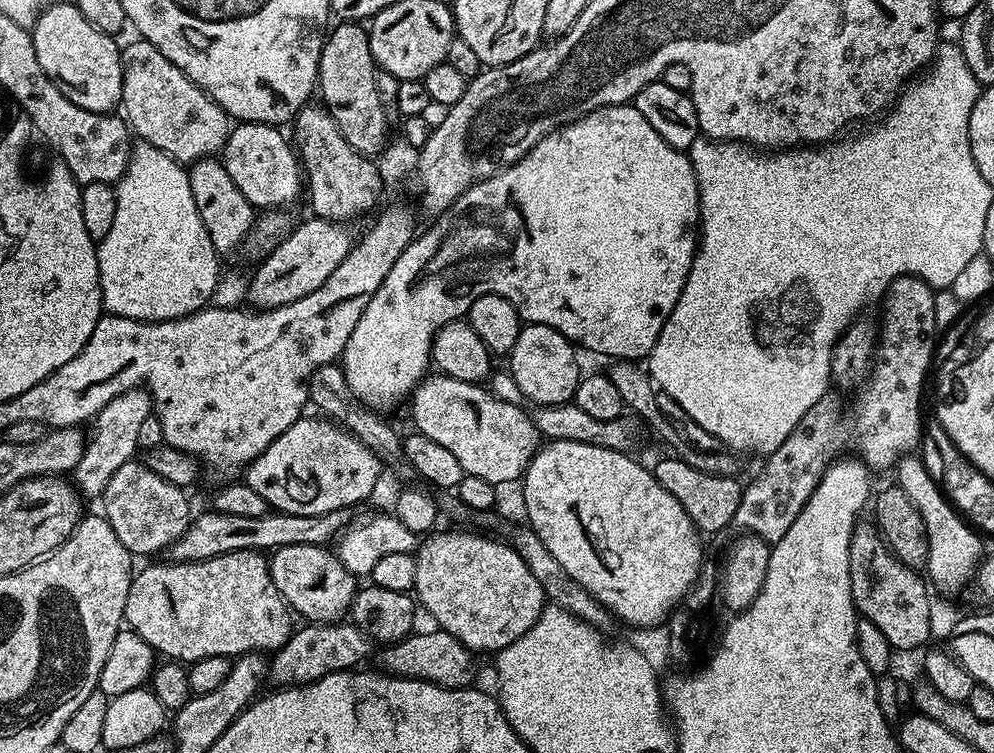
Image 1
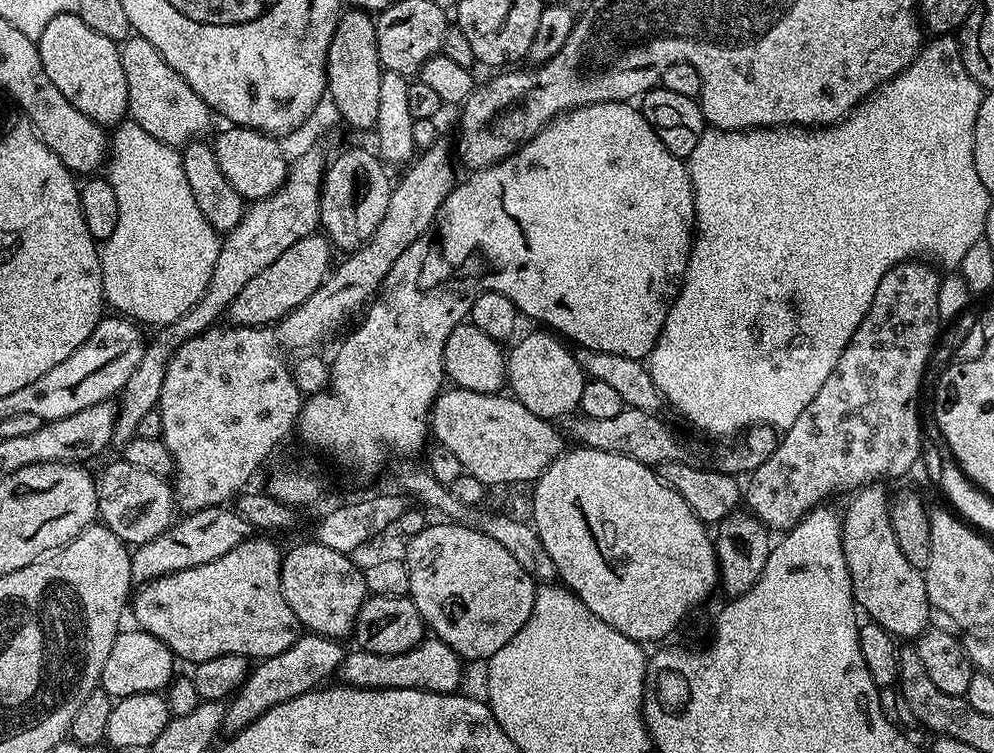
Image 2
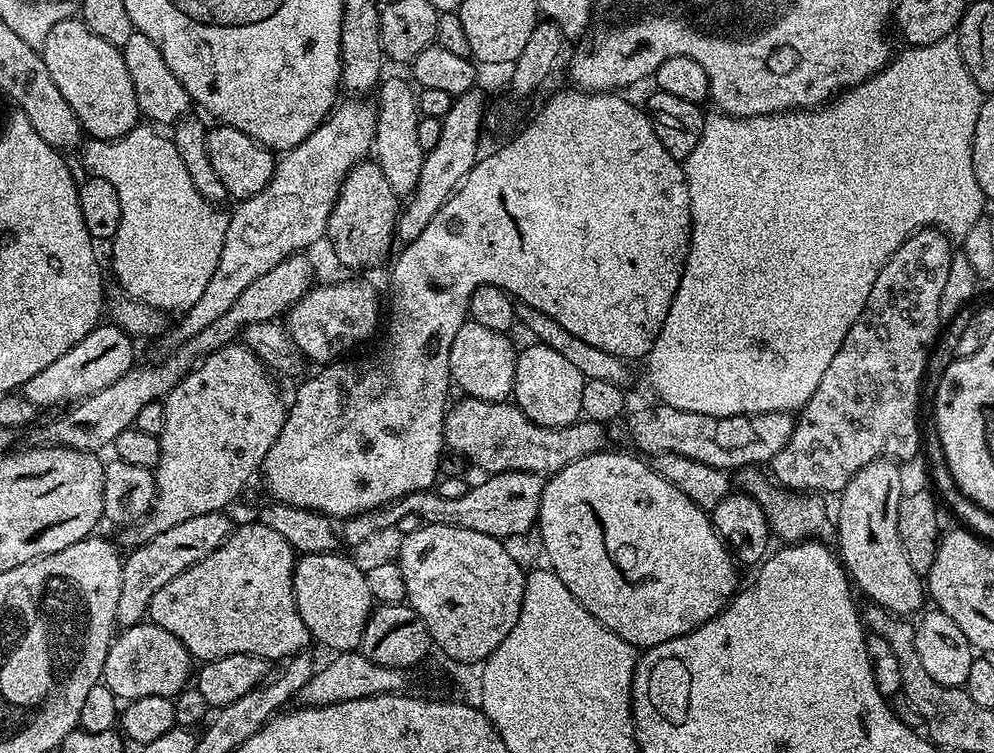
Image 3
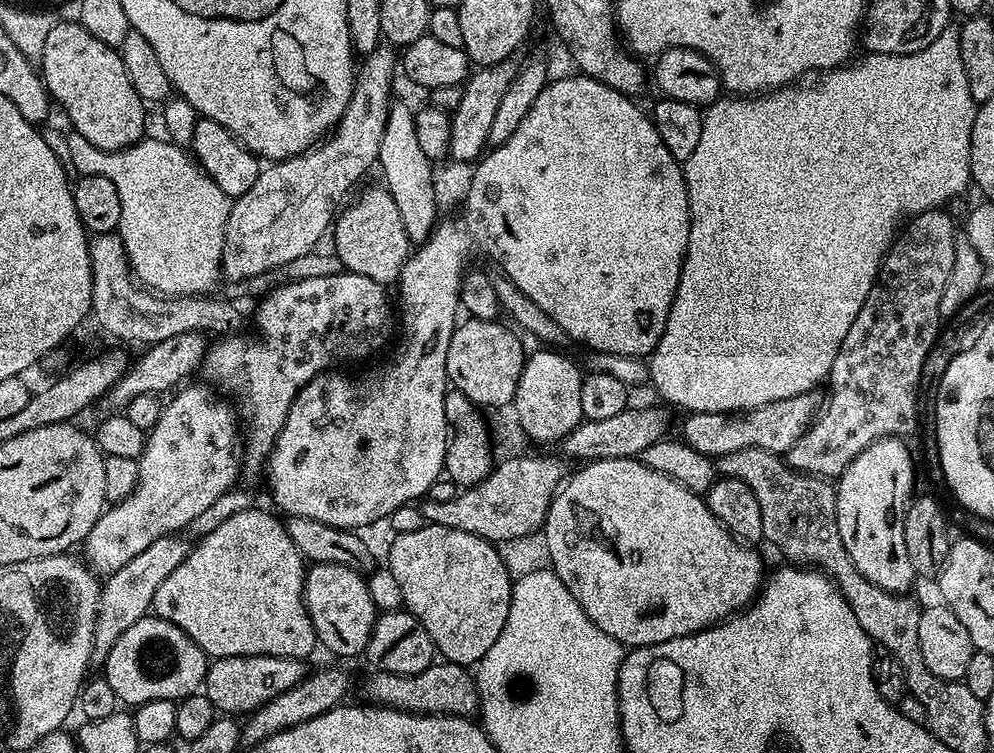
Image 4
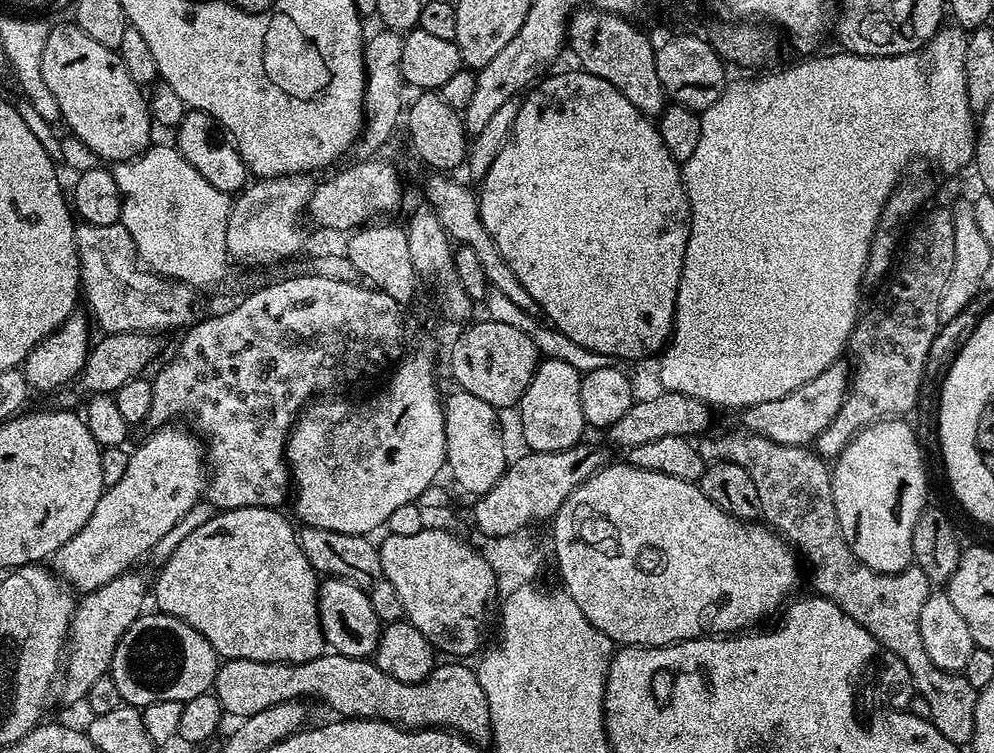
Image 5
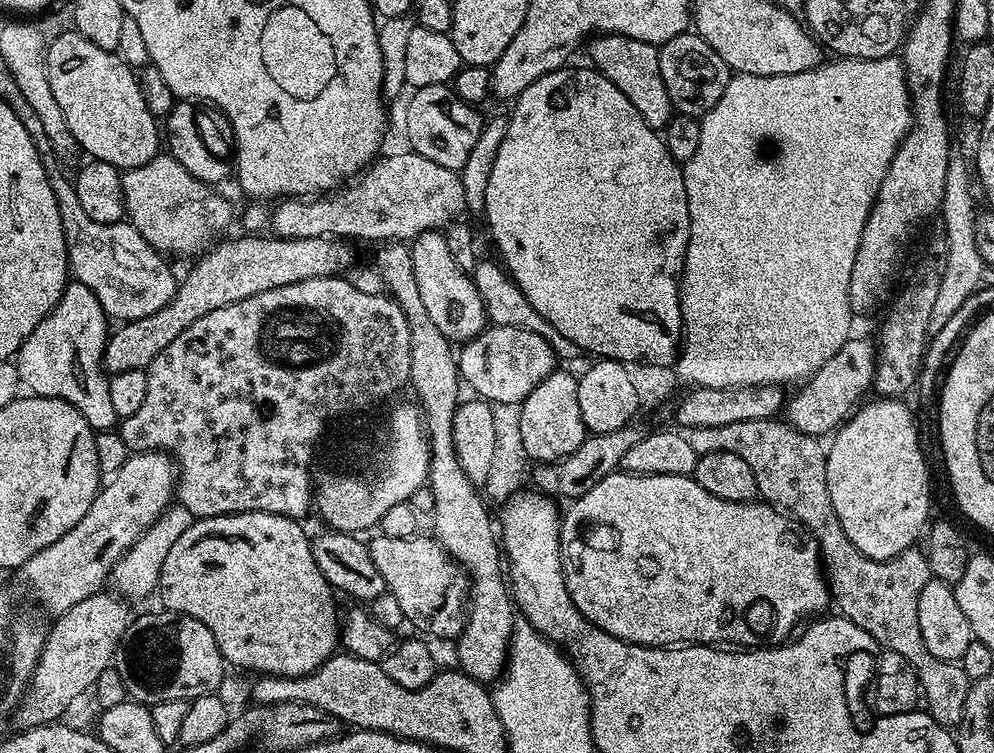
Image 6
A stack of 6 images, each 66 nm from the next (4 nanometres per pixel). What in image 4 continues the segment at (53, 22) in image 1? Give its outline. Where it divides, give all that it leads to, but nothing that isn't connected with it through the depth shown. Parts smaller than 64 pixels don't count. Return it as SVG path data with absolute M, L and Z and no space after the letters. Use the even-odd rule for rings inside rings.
M57 22L50 30L42 59L42 75L49 97L64 107L71 127L82 134L86 142L104 152L117 152L137 144L145 135L146 104L134 90L119 51L98 42L80 23Z

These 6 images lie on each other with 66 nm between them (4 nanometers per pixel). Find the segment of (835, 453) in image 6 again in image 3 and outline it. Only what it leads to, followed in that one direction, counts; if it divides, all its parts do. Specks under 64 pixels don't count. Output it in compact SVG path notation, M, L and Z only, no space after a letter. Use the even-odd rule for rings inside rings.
M881 458L862 466L862 470L858 470L854 478L850 478L850 482L838 496L840 517L837 515L834 520L834 536L835 539L840 539L838 555L851 583L857 589L860 587L869 596L867 599L879 608L884 608L893 616L908 618L911 617L911 612L919 613L925 607L926 588L922 583L921 573L916 572L910 562L906 562L906 550L902 550L902 542L898 538L898 506L906 491L904 476L899 467L901 465L895 459Z

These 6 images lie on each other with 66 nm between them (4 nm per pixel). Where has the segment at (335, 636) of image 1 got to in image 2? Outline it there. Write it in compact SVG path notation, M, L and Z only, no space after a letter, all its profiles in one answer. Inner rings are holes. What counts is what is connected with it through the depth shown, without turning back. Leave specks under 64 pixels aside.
M303 633L295 640L294 645L287 647L281 654L265 657L251 669L243 687L227 703L224 709L223 731L228 734L241 732L250 722L262 718L266 710L286 702L290 698L298 698L298 694L306 694L319 687L328 676L334 676L346 655L341 641L335 637Z

